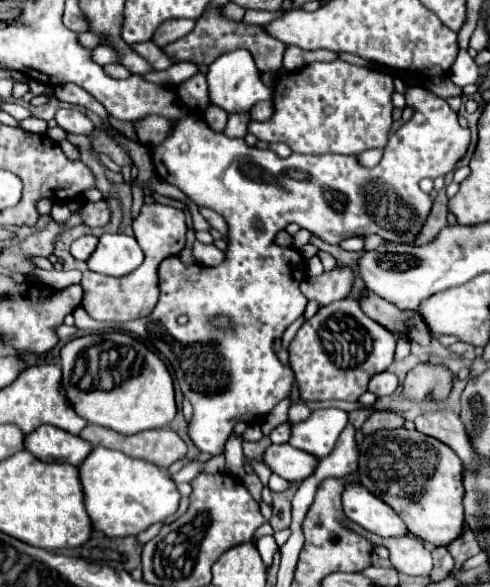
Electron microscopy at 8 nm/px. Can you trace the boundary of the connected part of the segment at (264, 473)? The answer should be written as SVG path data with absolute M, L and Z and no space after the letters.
M250 460L250 464L253 466L255 473L258 475L264 486L268 486L269 479L272 472L261 461Z

